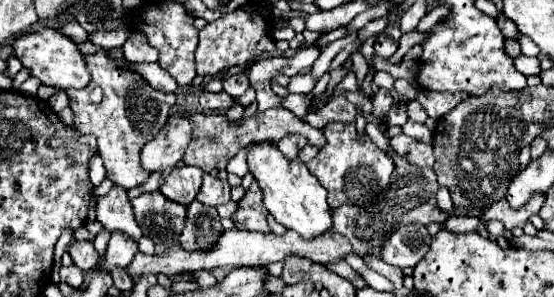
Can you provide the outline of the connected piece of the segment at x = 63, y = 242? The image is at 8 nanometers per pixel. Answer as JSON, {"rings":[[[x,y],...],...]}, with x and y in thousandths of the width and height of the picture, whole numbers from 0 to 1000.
{"rings":[[[117,771],[110,795],[106,798],[101,825],[99,825],[99,848],[97,848],[97,879],[99,896],[105,902],[112,899],[112,862],[121,845],[123,828],[126,825],[128,811],[132,808],[132,778],[128,771]]]}

